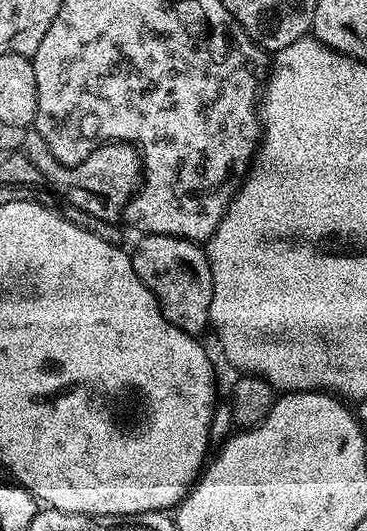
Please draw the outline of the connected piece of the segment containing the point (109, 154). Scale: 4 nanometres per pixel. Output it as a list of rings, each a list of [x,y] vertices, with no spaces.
[[[30,130],[20,145],[21,151],[30,159],[32,166],[40,170],[47,185],[63,196],[66,204],[76,206],[80,210],[88,210],[92,218],[117,221],[126,211],[126,203],[139,191],[144,180],[142,153],[129,142],[111,142],[101,144],[84,162],[79,164],[61,164],[48,150],[48,142],[40,138],[40,134]]]

